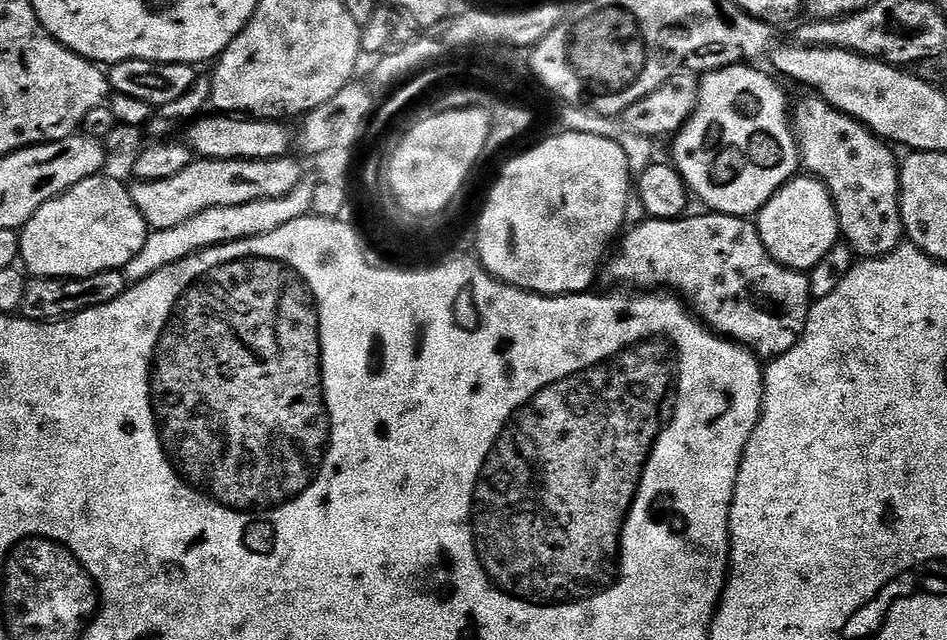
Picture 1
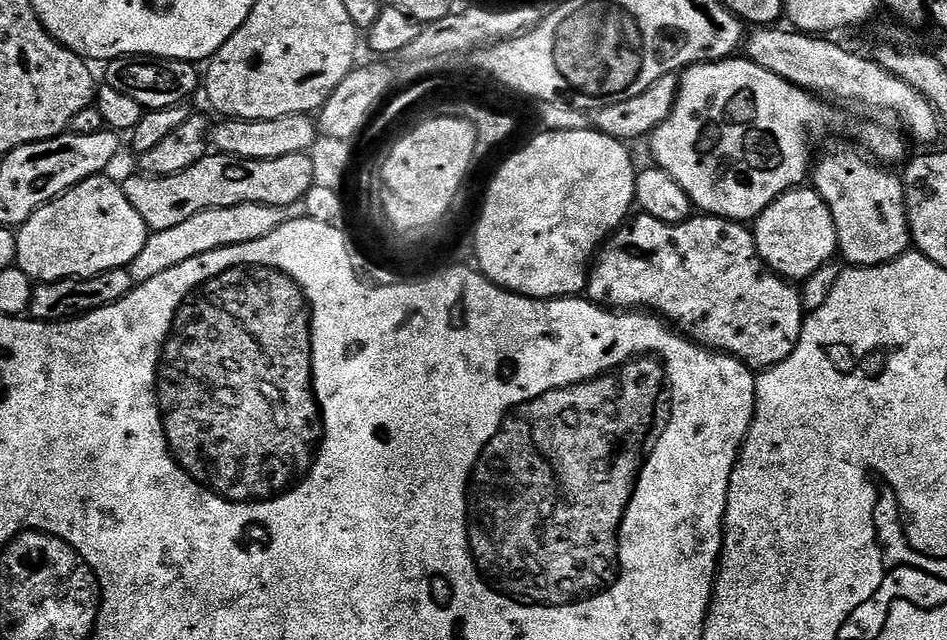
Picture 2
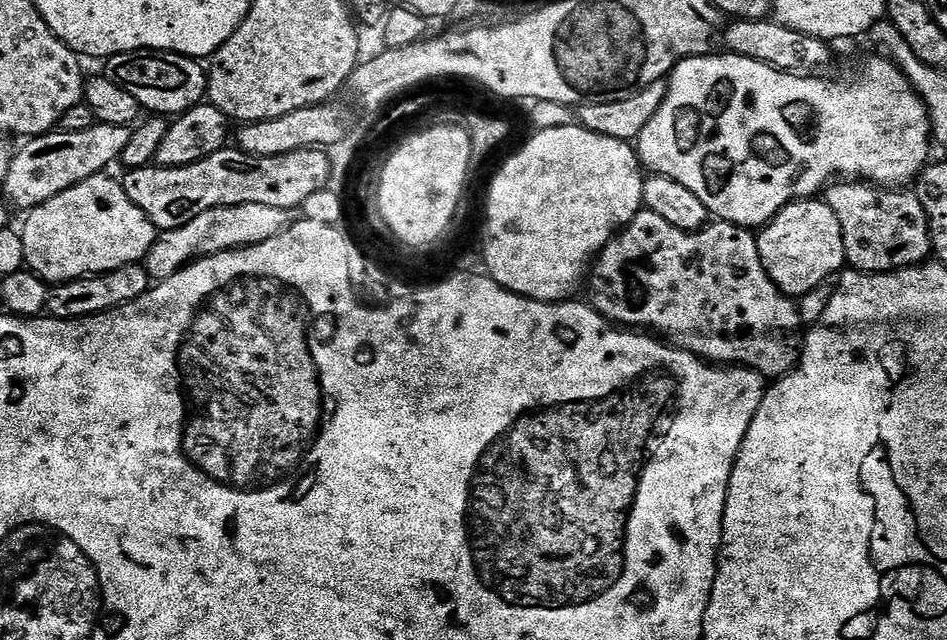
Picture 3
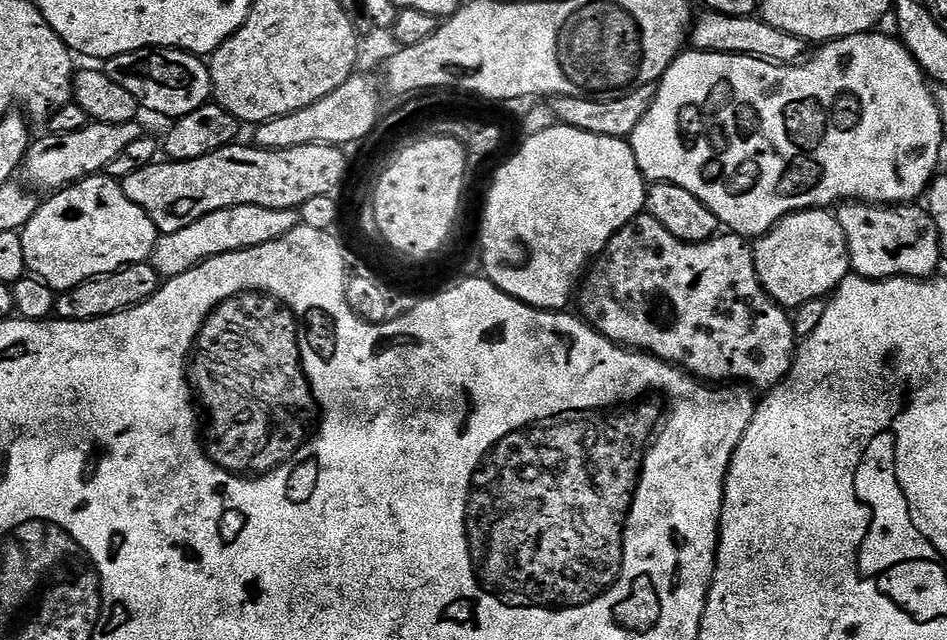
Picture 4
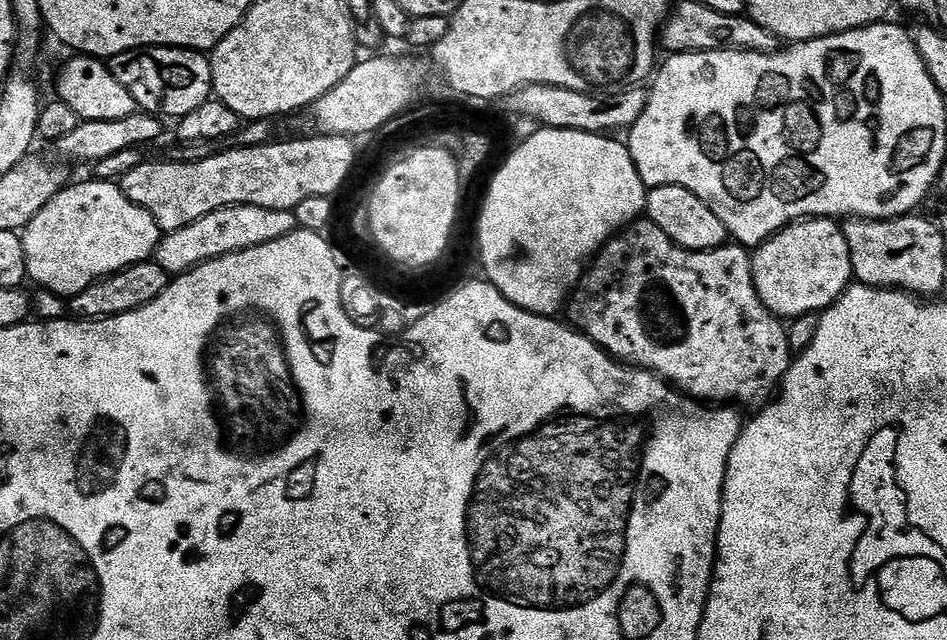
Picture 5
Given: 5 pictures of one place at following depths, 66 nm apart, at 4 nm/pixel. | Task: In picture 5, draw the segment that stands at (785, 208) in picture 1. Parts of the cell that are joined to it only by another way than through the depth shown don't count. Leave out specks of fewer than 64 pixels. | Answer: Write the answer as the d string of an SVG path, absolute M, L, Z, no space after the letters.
M809 218L788 225L769 240L764 241L751 253L752 281L758 290L758 298L772 315L791 322L798 316L810 312L817 314L829 308L838 297L853 283L850 246L844 237L843 227L832 218Z

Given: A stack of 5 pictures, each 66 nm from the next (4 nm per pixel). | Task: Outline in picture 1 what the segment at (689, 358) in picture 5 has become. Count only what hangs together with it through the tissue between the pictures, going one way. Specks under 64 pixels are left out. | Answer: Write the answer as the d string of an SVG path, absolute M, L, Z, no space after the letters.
M709 211L708 216L692 216L685 215L678 220L653 220L646 218L641 224L629 227L627 231L619 237L618 243L615 245L614 251L611 253L610 259L606 264L606 272L608 268L608 276L612 280L617 280L617 285L631 286L636 290L671 290L673 293L679 294L686 301L689 309L694 313L700 323L712 329L717 336L723 336L729 340L734 340L738 344L744 345L745 348L755 352L757 357L775 358L786 354L800 340L800 335L804 333L804 327L808 321L808 309L812 300L812 291L808 285L808 277L803 272L795 272L793 268L787 268L779 264L775 258L766 250L766 246L762 242L760 232L757 230L755 223L751 219L743 216L724 216L721 212Z

